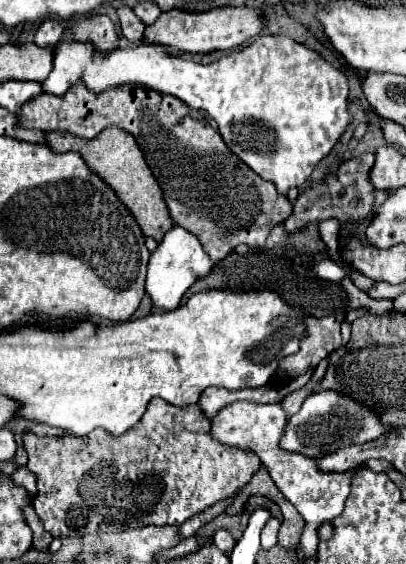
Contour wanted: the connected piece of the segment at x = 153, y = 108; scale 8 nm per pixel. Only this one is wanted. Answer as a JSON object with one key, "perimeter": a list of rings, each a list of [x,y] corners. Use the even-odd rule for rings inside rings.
{"perimeter":[[[78,84],[66,96],[42,94],[38,100],[30,100],[18,120],[22,128],[62,130],[88,140],[110,126],[132,134],[162,188],[170,218],[200,240],[212,262],[224,260],[240,244],[262,248],[272,228],[292,214],[288,198],[278,194],[272,182],[242,164],[238,156],[232,158],[220,134],[174,96],[158,96],[158,92],[144,92],[142,88],[118,88],[118,92],[106,92],[106,96],[90,96]]]}

